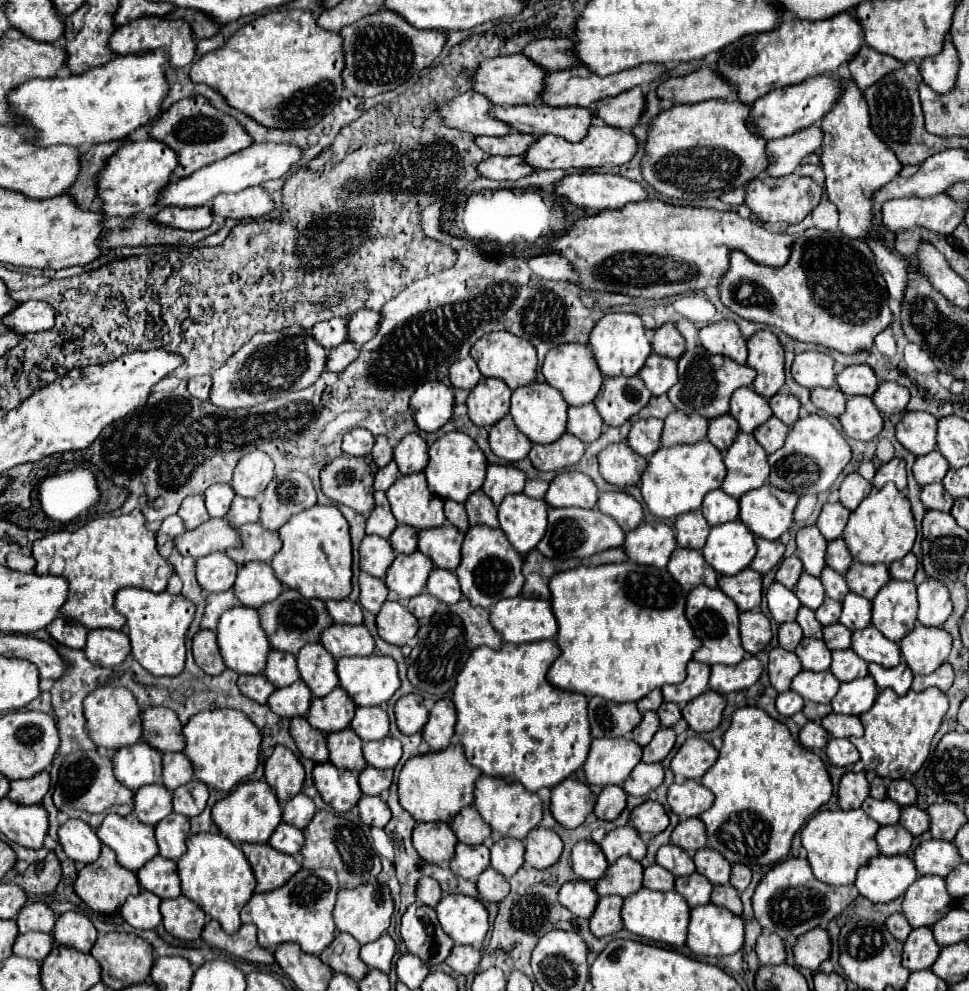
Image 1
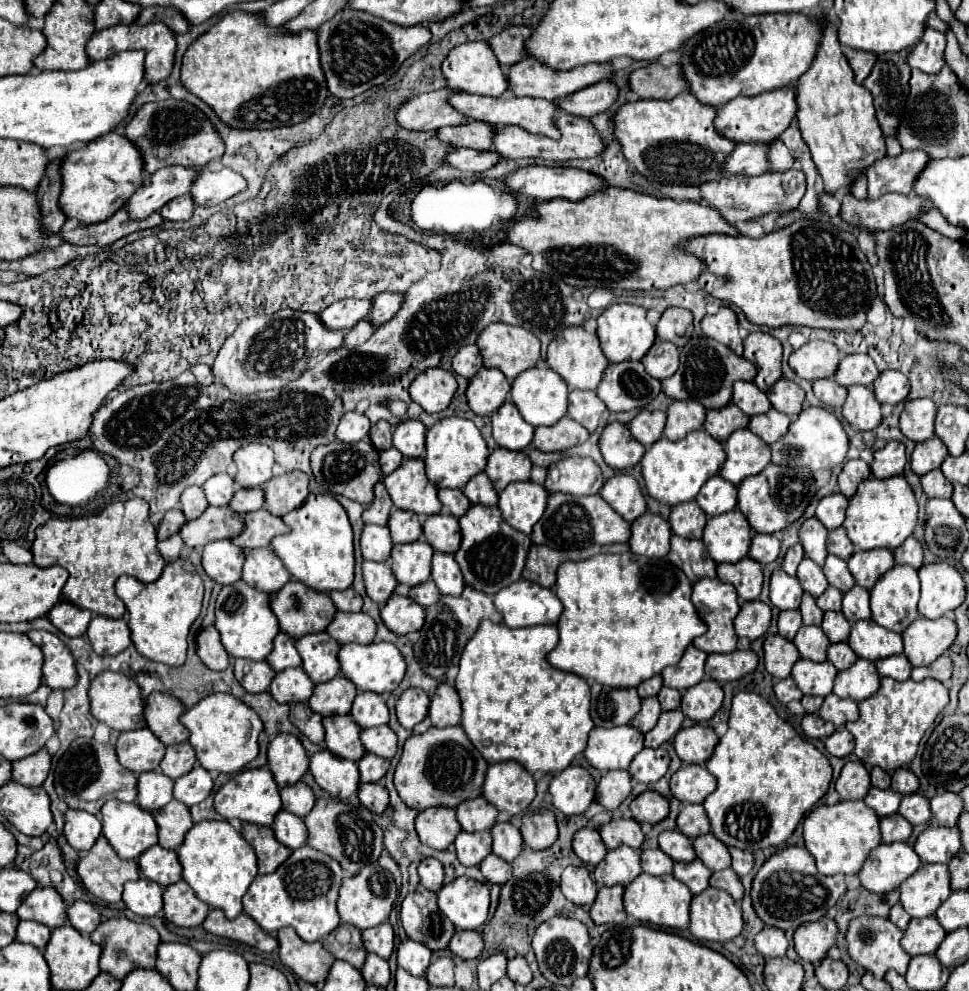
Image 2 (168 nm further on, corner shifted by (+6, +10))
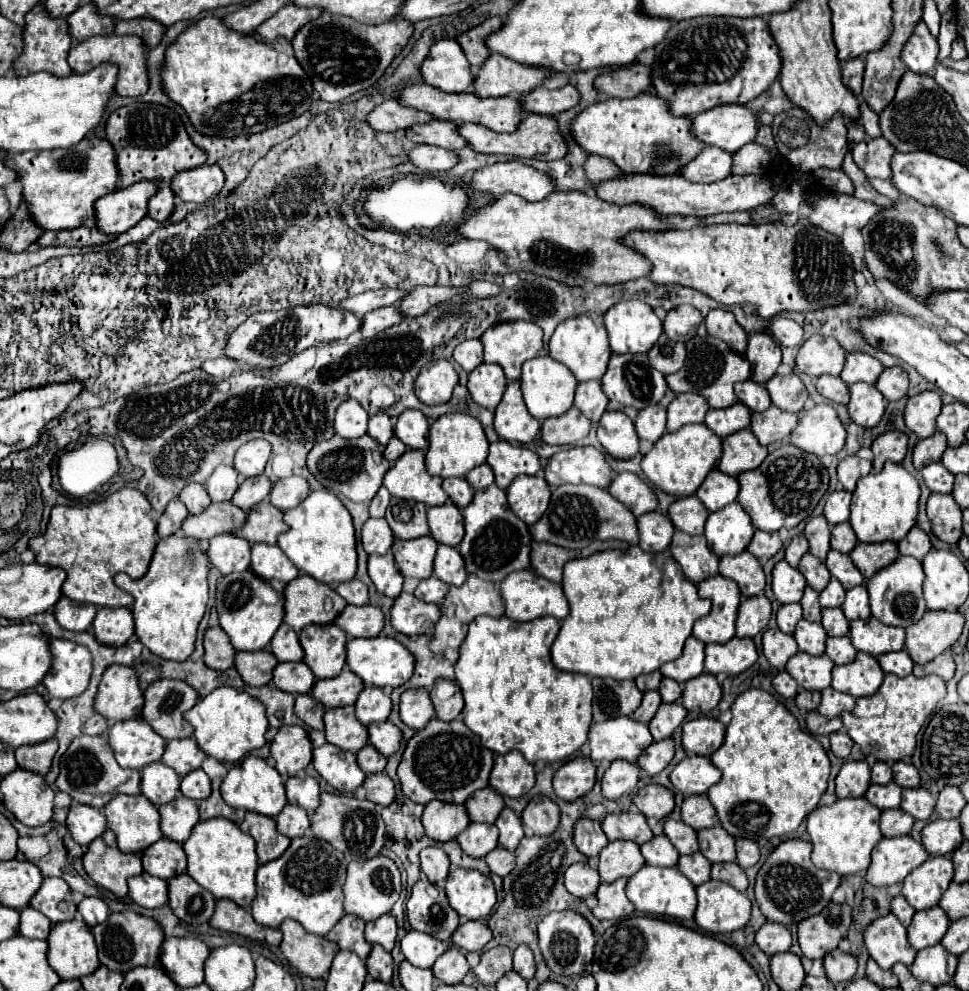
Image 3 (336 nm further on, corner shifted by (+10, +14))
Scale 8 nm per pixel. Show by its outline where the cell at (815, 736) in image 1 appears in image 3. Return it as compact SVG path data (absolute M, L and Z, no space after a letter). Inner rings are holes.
M809 712L807 714L807 728L811 734L815 736L827 736L827 734L833 734L833 732L841 732L843 730L843 722L841 718L825 718L821 716L819 712Z

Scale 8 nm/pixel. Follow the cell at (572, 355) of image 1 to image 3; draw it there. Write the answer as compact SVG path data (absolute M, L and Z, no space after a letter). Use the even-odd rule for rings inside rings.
M587 316L567 318L549 340L549 356L563 362L579 382L599 380L607 370L607 360L611 358L611 346L607 340L607 330L603 326L595 326L595 322Z

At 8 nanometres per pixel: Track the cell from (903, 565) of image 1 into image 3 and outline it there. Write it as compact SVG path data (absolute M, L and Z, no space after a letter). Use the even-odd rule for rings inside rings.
M913 526L911 532L899 542L899 552L907 554L907 556L913 556L917 560L923 560L931 548L933 546L931 546L929 536L919 526Z

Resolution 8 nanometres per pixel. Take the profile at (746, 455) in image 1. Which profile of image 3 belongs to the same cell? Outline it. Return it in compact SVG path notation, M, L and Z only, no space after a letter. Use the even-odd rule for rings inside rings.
M751 430L735 432L723 438L723 456L719 462L719 470L731 476L739 476L741 472L755 470L767 458L767 448L755 440Z

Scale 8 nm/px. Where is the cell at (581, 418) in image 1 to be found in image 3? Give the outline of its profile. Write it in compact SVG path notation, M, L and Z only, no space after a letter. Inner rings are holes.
M587 380L579 382L577 392L575 392L575 406L591 420L599 422L601 414L607 408L607 396L601 390L601 380Z

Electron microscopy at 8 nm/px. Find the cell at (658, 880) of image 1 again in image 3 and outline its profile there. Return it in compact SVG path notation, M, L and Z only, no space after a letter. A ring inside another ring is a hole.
M665 834L655 836L647 844L643 844L641 854L645 858L645 864L651 864L651 866L675 866L681 856Z

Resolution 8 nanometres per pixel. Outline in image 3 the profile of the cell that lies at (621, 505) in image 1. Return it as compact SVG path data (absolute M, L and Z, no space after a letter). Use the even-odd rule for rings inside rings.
M631 472L617 474L613 478L611 486L609 486L609 492L621 504L625 504L635 516L641 516L645 512L653 512L653 506L655 506L655 510L659 506L653 488L649 484L645 484L637 474L631 474ZM633 506L651 506L651 510L647 510L647 508L633 508Z

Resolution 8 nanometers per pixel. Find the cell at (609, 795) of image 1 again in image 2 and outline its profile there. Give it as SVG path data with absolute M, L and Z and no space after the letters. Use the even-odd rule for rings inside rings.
M627 770L607 772L597 786L597 802L607 810L615 810L631 792L631 776Z

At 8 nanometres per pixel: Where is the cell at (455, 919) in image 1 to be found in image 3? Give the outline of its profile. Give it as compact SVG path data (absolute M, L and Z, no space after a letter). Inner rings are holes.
M451 870L445 892L451 908L459 912L461 920L487 918L497 902L497 892L491 878L483 876L479 870Z

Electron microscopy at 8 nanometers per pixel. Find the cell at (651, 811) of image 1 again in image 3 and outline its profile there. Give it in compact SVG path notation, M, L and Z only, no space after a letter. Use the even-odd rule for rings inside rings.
M649 784L649 786L641 788L633 796L633 804L637 806L637 810L643 816L657 818L657 820L667 818L673 812L673 808L675 808L673 792L667 790L665 786L657 786L657 784Z

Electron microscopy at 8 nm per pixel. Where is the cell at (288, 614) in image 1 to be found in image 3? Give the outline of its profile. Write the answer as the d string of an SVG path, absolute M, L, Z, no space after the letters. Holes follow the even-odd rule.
M299 574L291 584L287 584L285 596L285 622L291 624L295 632L311 624L333 622L347 606L347 602L331 586L317 582L307 574Z

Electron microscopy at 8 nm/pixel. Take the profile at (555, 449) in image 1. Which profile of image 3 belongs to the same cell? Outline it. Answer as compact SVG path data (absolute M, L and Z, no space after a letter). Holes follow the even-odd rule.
M573 406L561 416L547 418L541 426L541 436L547 444L567 446L567 444L575 444L583 440L589 432L589 426L591 422Z

